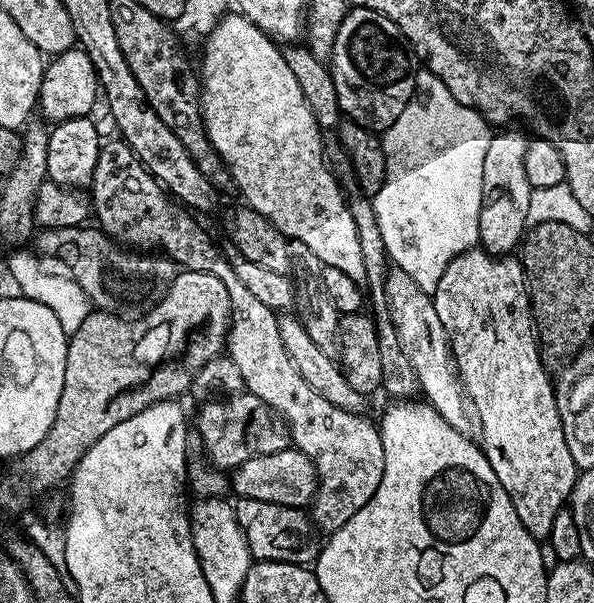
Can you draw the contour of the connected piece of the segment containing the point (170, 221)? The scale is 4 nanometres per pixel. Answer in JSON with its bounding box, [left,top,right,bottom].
[88,137,384,533]

